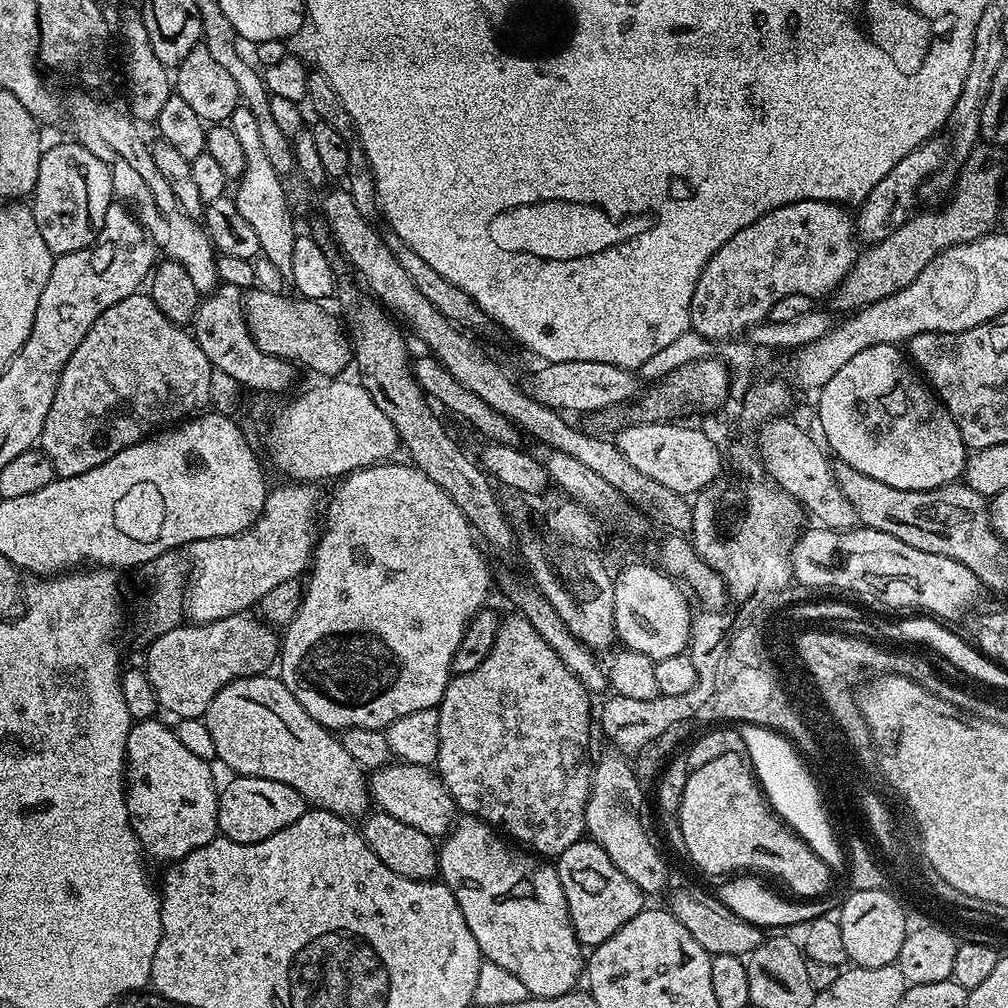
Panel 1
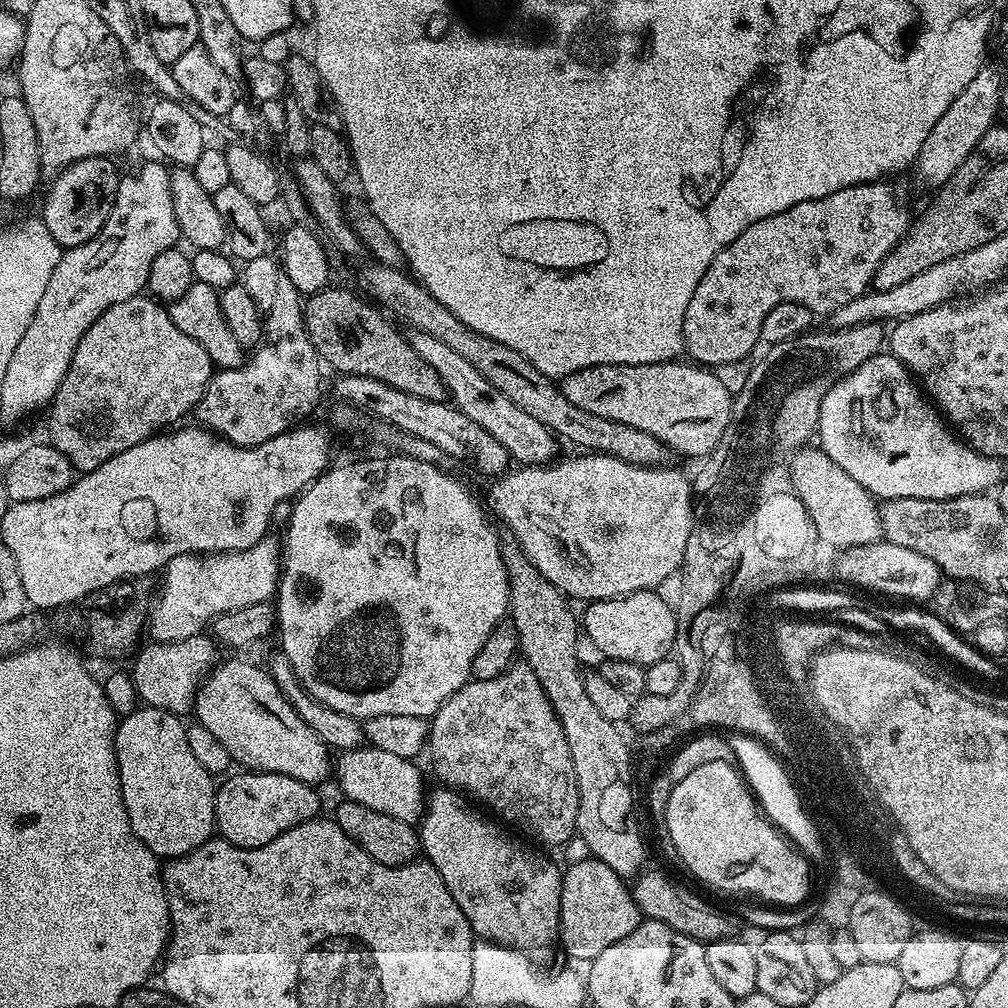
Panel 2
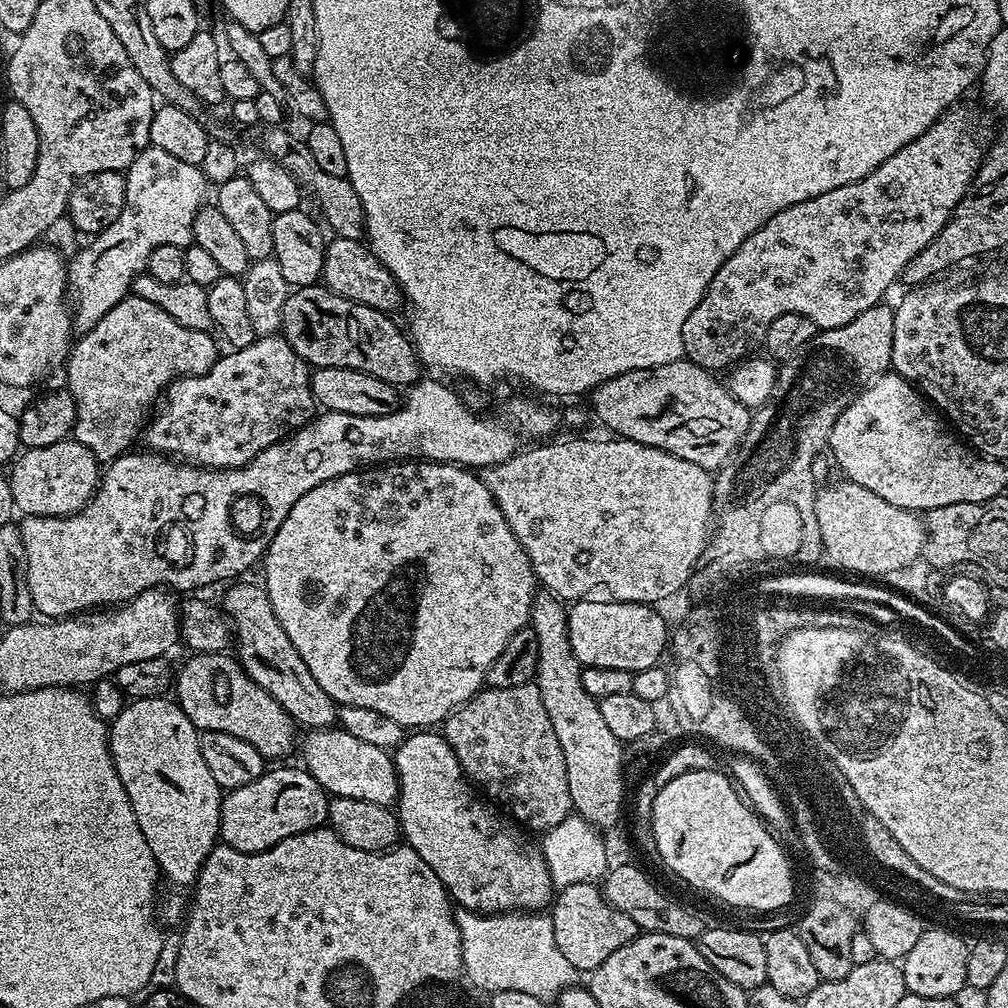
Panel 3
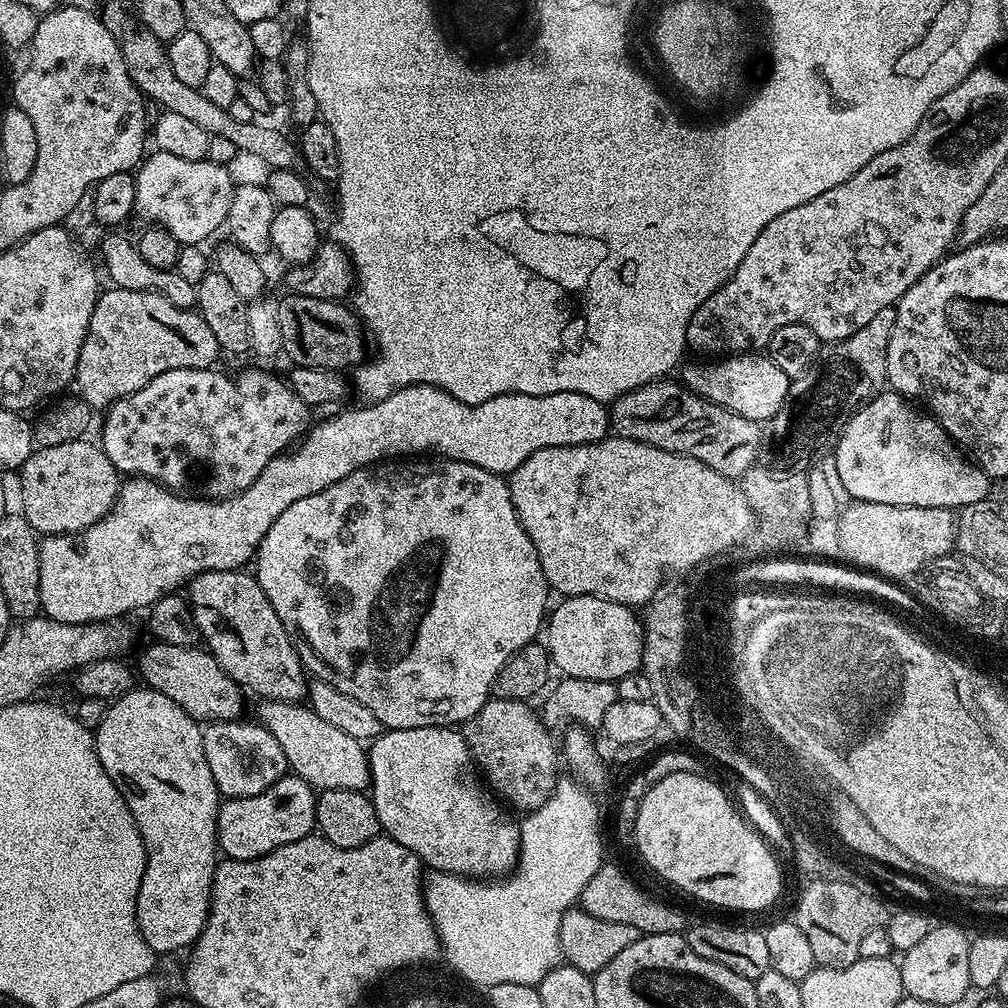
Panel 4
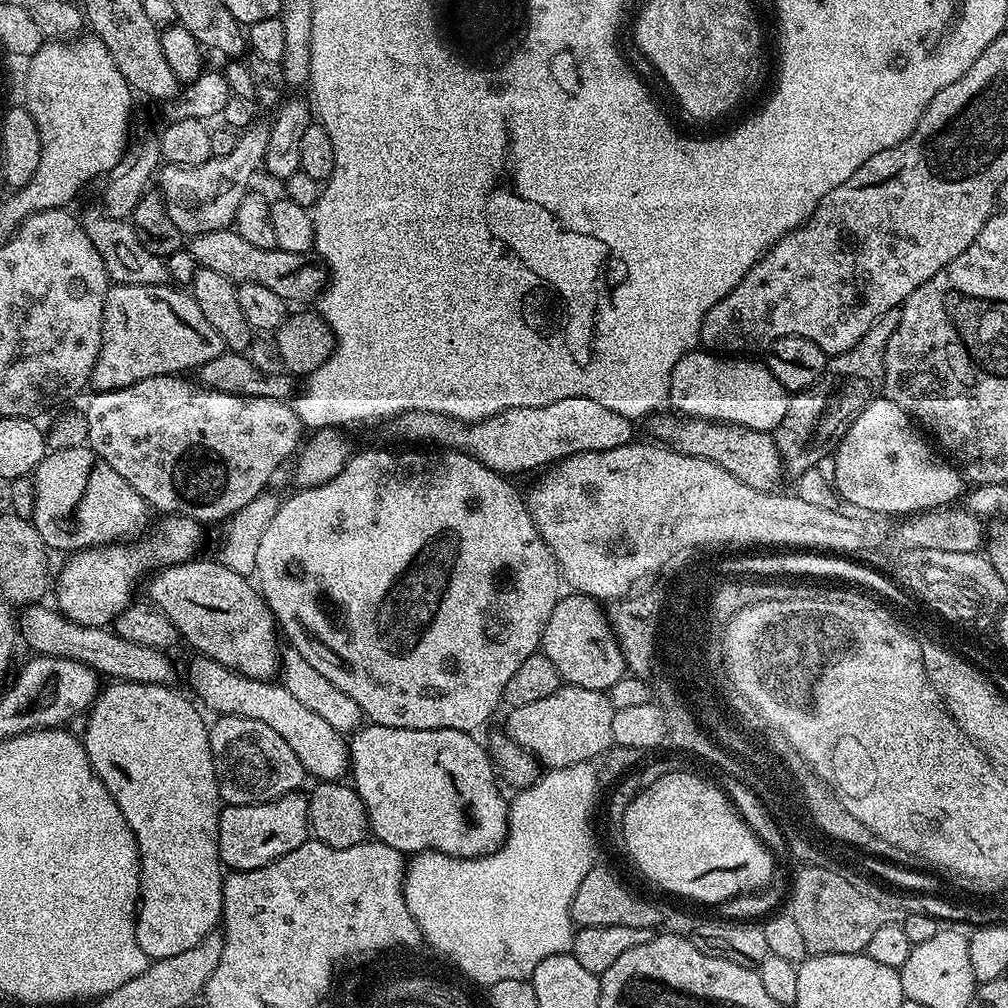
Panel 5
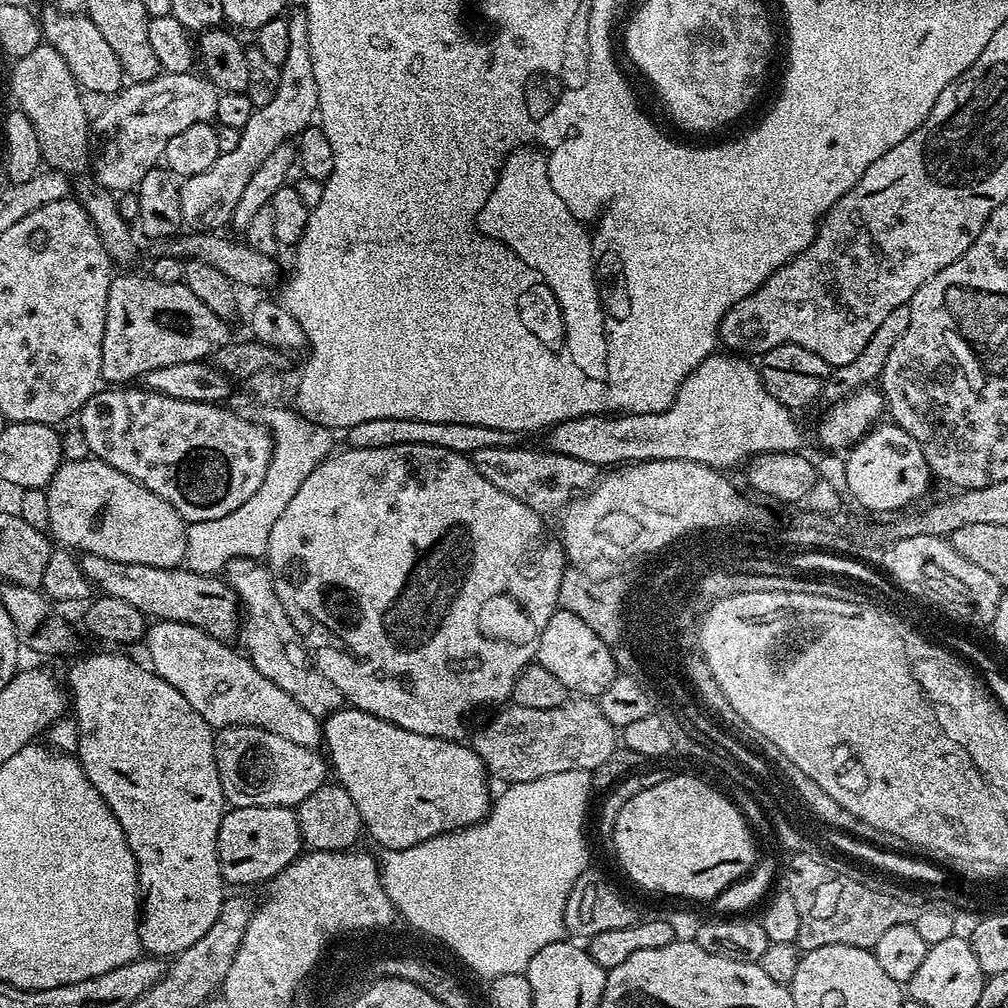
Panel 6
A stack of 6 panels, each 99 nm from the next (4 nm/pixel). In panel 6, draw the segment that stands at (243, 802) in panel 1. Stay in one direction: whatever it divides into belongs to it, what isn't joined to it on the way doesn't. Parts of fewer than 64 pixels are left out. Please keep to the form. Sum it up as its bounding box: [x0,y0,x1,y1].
[216,806,302,885]

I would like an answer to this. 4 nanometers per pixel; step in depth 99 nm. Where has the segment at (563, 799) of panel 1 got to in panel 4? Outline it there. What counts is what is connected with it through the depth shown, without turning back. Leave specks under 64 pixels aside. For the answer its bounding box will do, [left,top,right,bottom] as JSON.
[462,698,562,814]

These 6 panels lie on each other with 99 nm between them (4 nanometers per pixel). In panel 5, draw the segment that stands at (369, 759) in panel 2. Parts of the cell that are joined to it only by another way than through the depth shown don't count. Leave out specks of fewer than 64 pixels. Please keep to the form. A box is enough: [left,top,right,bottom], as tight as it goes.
[188,655,349,782]

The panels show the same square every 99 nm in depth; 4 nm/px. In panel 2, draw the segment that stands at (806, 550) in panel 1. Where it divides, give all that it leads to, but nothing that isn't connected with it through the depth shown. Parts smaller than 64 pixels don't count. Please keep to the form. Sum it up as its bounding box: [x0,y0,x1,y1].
[836,542,942,602]

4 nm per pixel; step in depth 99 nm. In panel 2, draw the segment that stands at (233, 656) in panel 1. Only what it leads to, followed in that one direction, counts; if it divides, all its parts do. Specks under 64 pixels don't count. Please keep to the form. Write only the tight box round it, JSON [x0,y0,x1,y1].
[130,634,218,714]

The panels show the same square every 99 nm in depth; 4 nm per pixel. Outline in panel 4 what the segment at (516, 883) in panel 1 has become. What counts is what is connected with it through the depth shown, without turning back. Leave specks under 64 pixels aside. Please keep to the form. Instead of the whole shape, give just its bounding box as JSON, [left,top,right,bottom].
[368,726,520,878]

